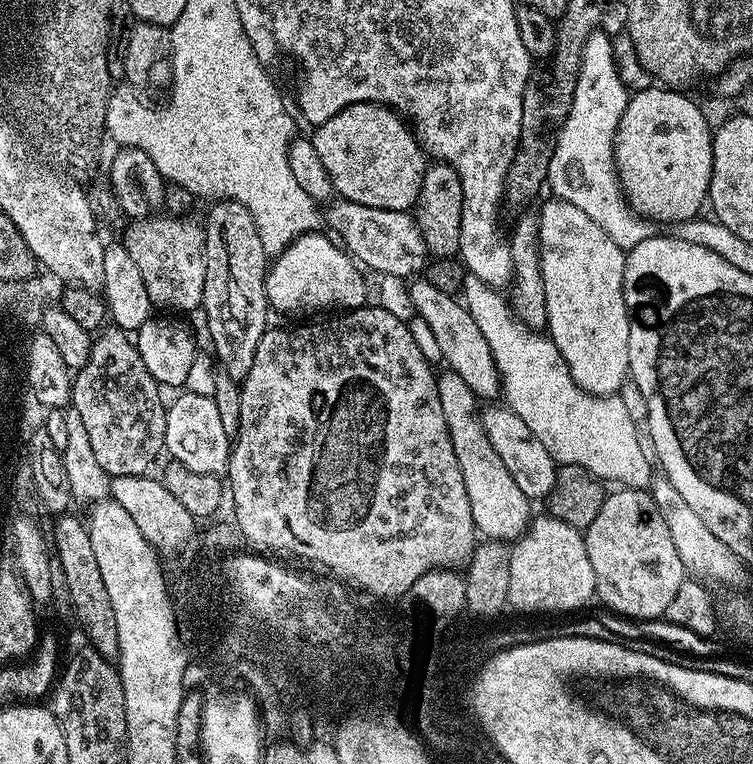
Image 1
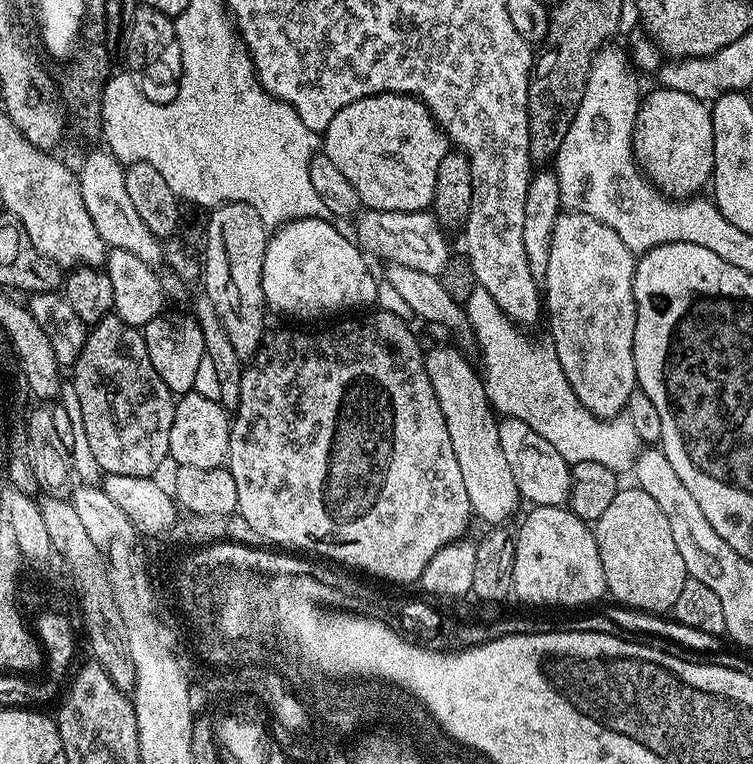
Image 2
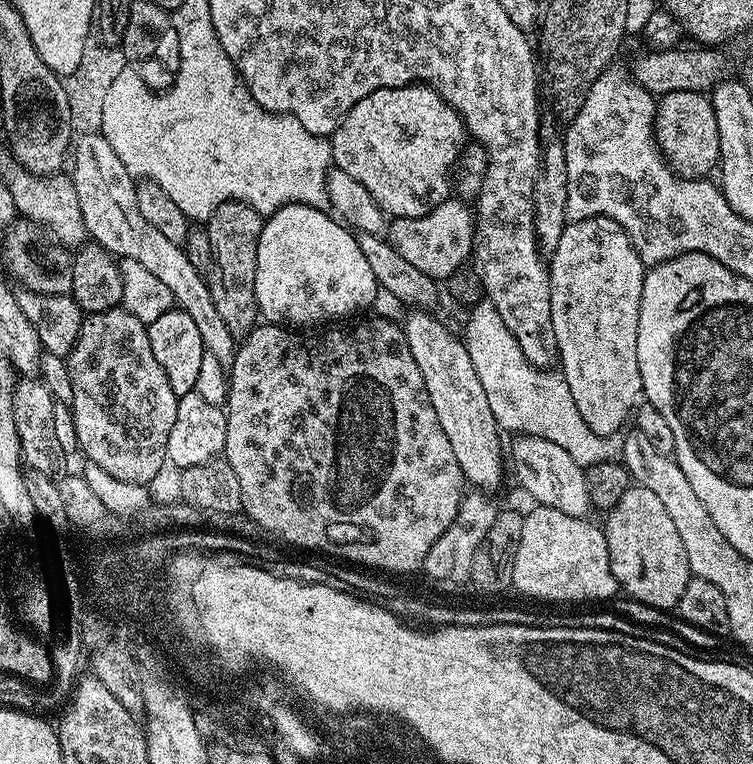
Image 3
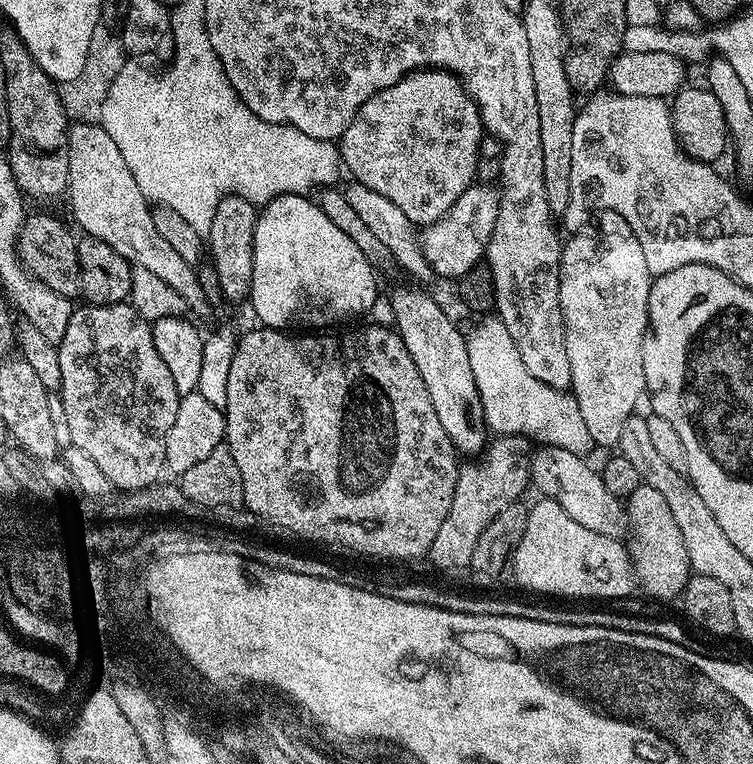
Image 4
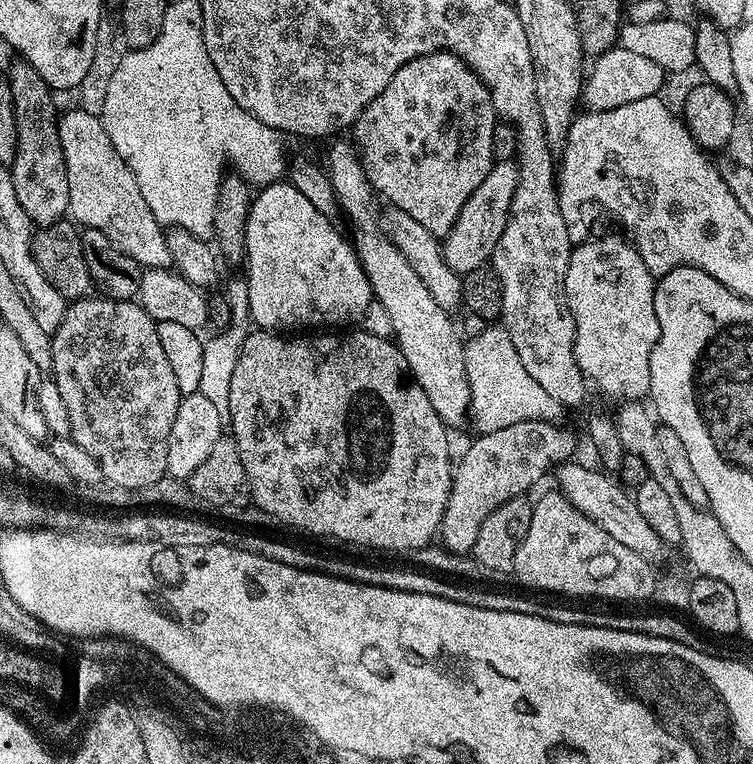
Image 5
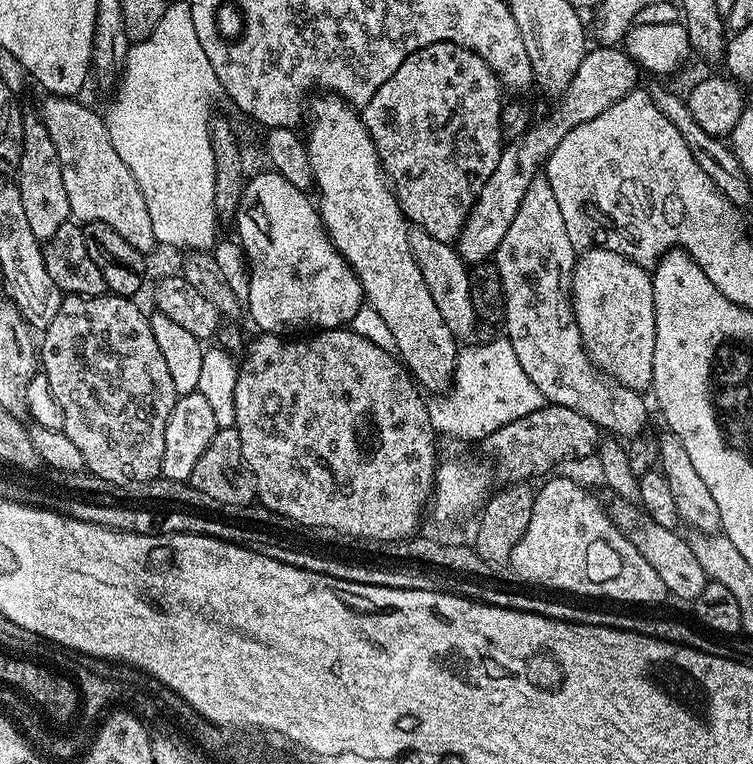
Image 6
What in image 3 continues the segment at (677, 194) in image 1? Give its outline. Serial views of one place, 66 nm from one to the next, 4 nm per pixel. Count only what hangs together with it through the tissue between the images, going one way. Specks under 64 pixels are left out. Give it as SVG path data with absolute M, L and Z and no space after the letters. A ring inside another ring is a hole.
M678 90L659 97L656 109L656 143L676 175L689 178L707 177L708 171L711 168L713 171L720 163L718 121L714 118L714 106L711 99L703 92L691 92L690 90Z

